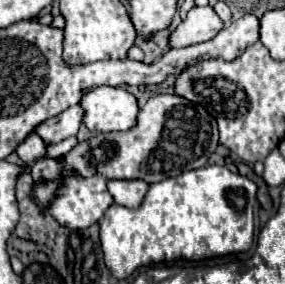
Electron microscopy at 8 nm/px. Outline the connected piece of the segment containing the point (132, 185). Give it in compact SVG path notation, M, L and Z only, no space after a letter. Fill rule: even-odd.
M109 180L107 182L111 196L115 198L117 204L125 208L137 208L141 206L149 184L141 180Z

